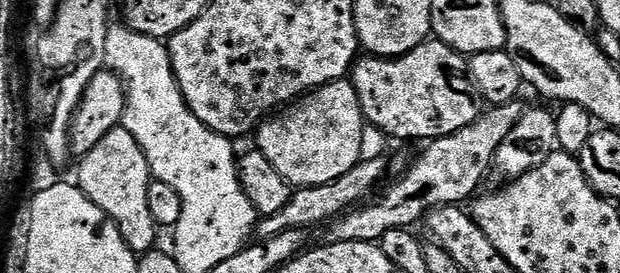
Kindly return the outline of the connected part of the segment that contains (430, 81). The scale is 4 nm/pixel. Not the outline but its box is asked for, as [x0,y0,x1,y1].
[351,38,483,140]

